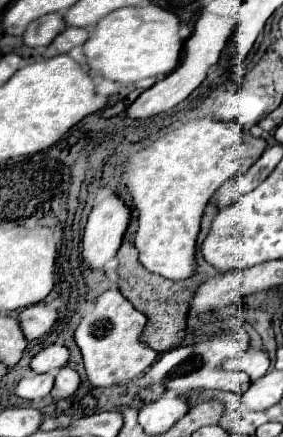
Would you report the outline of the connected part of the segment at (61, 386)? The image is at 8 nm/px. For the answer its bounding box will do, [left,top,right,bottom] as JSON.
[51,366,79,398]

